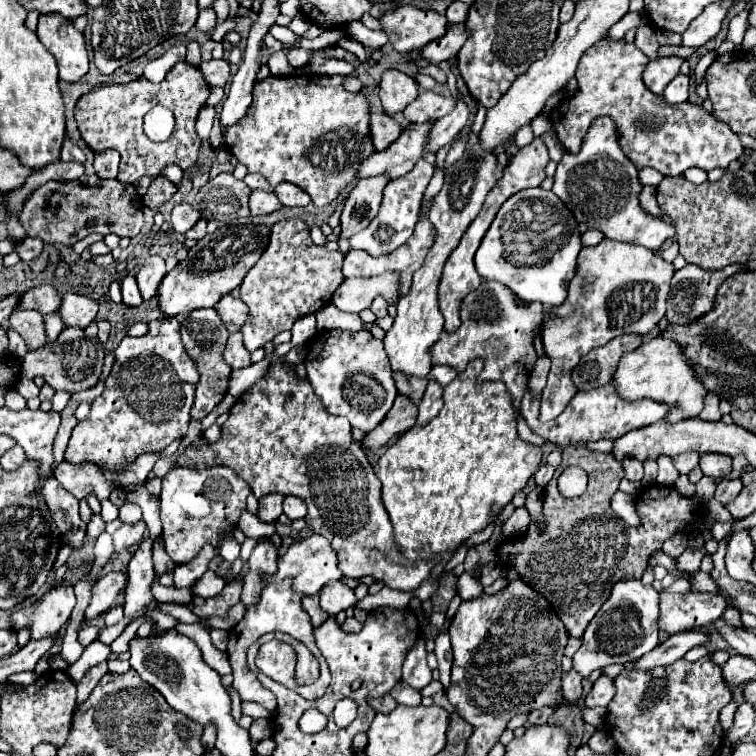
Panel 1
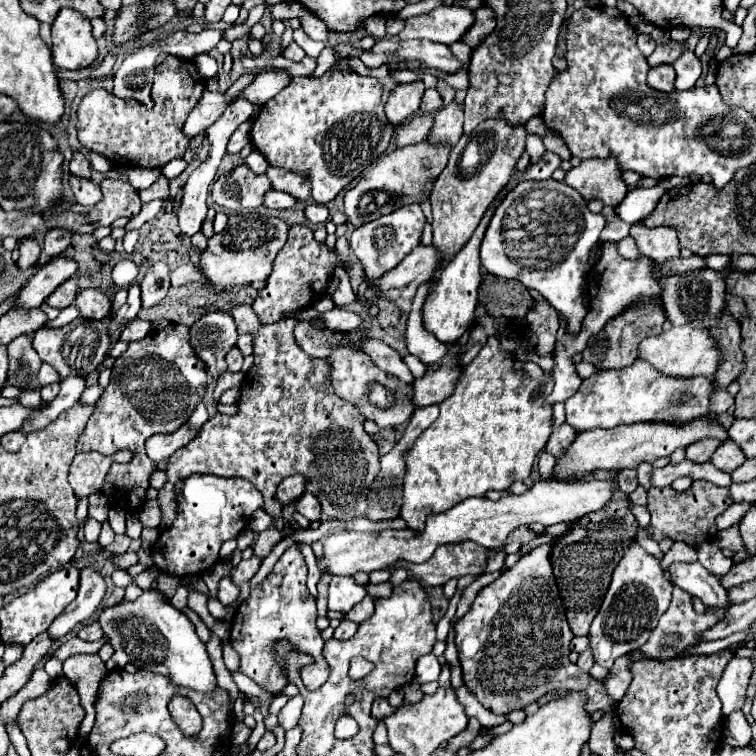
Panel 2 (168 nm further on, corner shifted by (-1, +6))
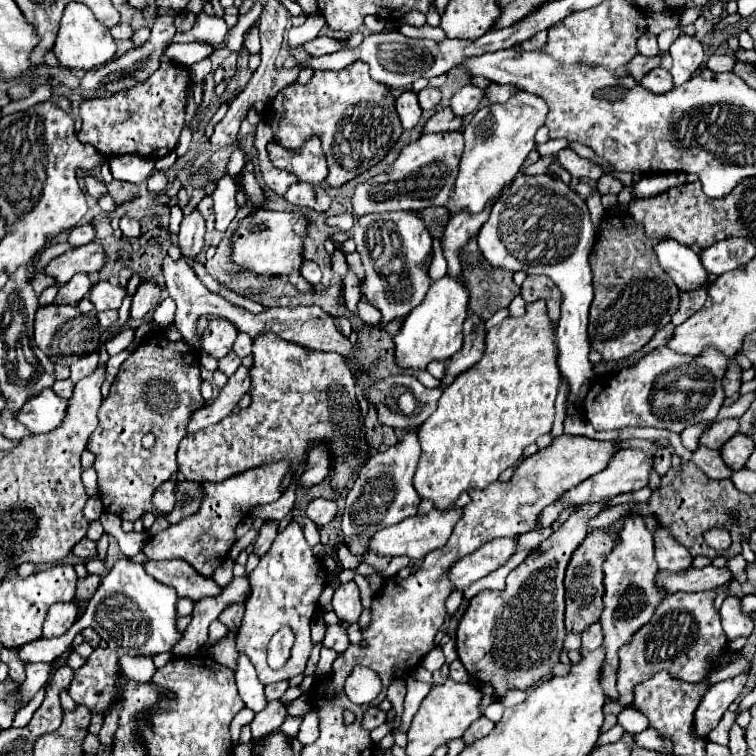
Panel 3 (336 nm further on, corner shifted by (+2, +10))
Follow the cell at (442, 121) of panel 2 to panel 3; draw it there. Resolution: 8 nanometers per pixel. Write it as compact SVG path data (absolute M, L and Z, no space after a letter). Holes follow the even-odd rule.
M465 86L461 88L457 94L453 94L453 98L449 100L449 108L453 110L455 116L465 118L467 114L475 112L481 106L481 88L475 86Z

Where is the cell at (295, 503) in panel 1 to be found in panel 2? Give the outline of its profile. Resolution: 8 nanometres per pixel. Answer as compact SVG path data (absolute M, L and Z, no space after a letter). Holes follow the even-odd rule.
M304 492L302 498L298 500L298 512L304 514L310 522L314 520L320 520L320 502L316 500L316 496L312 496L310 492Z

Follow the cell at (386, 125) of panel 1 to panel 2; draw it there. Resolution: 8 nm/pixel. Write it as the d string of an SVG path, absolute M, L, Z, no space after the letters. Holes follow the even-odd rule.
M424 114L424 116L412 118L410 122L406 122L402 126L394 126L398 146L416 144L416 142L426 140L428 132L432 130L432 120L434 120L434 114Z

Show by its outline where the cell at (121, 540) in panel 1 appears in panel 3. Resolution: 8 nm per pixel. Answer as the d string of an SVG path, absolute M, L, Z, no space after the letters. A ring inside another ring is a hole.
M167 480L167 482L163 482L163 484L155 490L151 502L153 502L153 508L155 508L157 512L169 514L169 512L173 510L173 504L175 504L173 486L175 486L175 482L173 482L173 480Z

